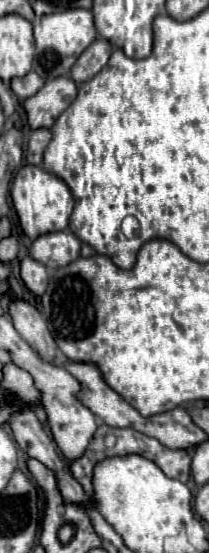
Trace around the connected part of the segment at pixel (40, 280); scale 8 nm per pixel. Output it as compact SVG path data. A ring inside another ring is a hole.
M24 257L20 263L20 277L24 281L24 285L34 293L34 295L42 295L46 291L48 285L48 273L46 267L38 261L34 261L32 257Z

